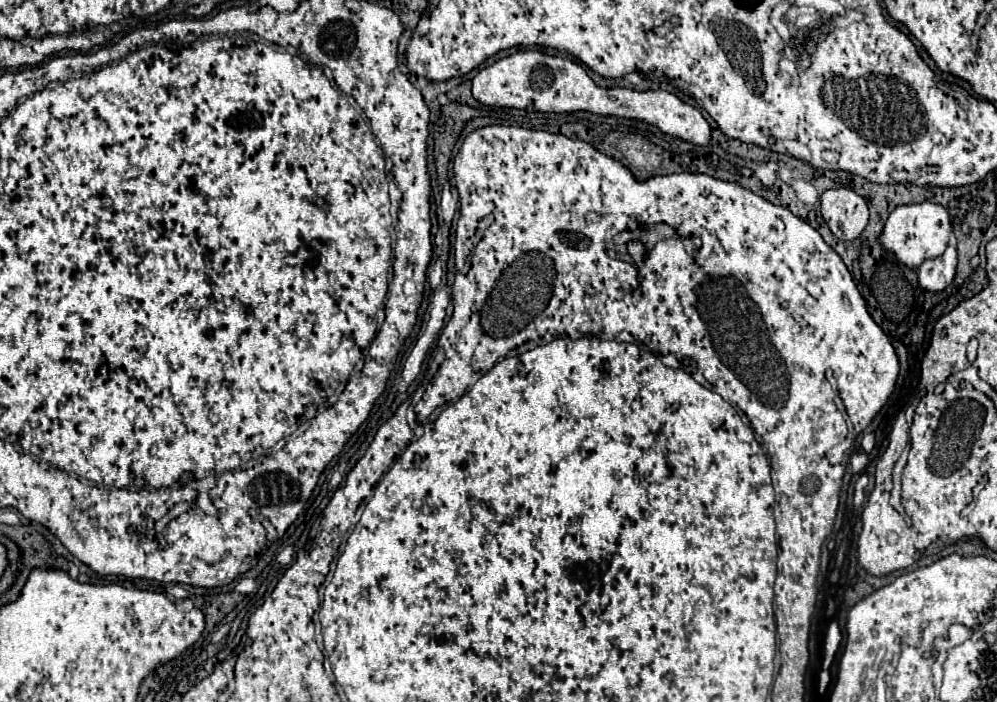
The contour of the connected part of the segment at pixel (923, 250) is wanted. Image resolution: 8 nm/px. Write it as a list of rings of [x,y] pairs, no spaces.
[[[923,201],[919,205],[901,205],[901,207],[897,207],[889,215],[889,219],[887,219],[887,223],[885,223],[885,227],[879,235],[879,243],[885,251],[893,253],[897,257],[897,261],[901,261],[903,265],[915,269],[925,259],[939,257],[945,251],[949,231],[951,231],[951,219],[949,219],[949,213],[945,211],[945,207]]]

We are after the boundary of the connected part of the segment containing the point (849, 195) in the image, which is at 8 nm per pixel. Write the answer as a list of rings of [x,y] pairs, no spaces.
[[[849,187],[827,189],[821,195],[821,215],[837,239],[857,239],[869,219],[867,201]]]

